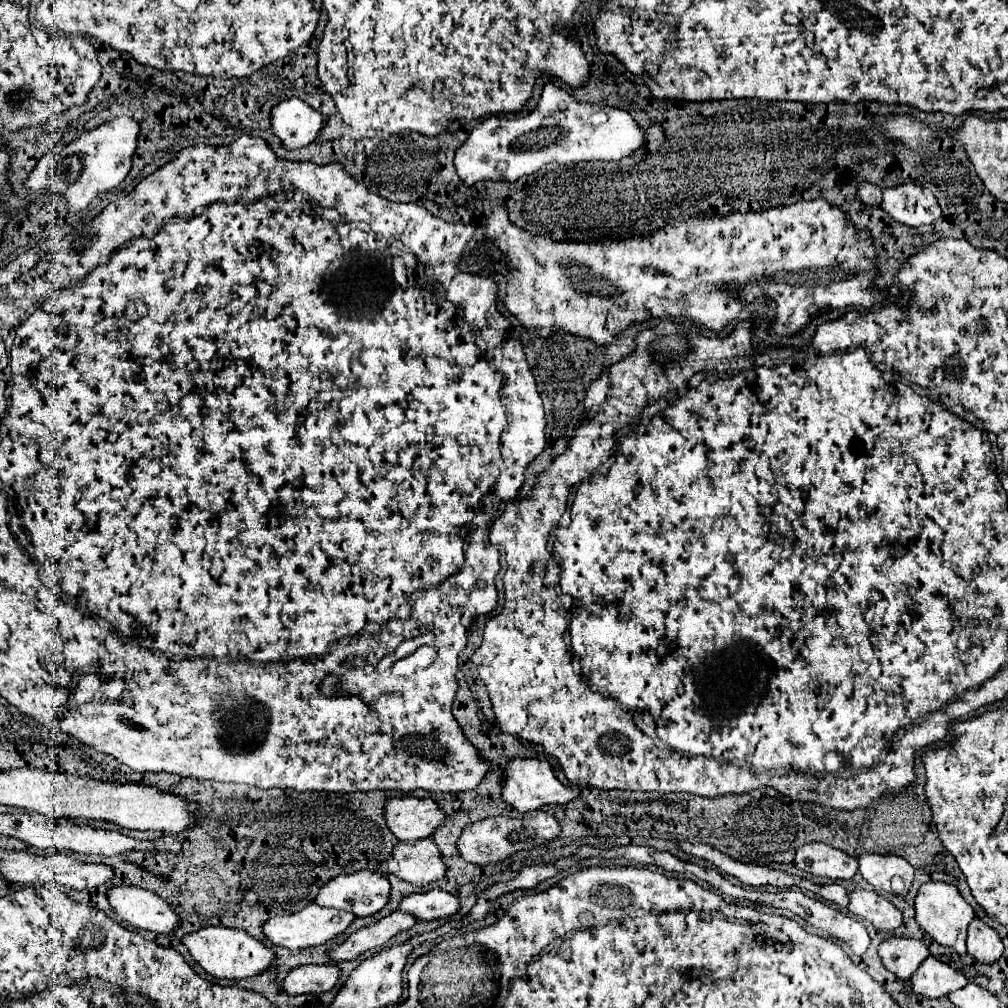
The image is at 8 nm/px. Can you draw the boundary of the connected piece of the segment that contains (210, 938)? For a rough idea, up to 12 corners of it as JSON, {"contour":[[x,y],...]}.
{"contour":[[207,926],[183,938],[213,978],[269,970],[275,952],[243,930]]}

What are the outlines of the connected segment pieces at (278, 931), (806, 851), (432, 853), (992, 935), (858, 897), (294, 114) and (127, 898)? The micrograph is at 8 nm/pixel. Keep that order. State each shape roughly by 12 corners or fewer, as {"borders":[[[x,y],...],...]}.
{"borders":[[[309,904],[263,934],[289,950],[321,946],[357,916]],[[823,842],[801,846],[797,870],[851,880],[857,860]],[[431,838],[397,844],[383,870],[427,886],[447,872]],[[983,920],[969,924],[967,950],[975,962],[993,964],[1003,954],[999,934]],[[855,890],[849,910],[883,932],[895,932],[901,910],[877,892]],[[299,98],[273,108],[271,128],[287,150],[311,144],[323,116]],[[137,886],[111,888],[117,918],[137,930],[173,934],[167,900]]]}

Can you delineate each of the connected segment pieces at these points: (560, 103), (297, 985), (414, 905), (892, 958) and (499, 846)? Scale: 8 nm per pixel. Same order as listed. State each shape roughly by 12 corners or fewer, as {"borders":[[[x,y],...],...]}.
{"borders":[[[547,82],[535,110],[479,122],[459,178],[515,182],[643,146],[629,112]],[[333,964],[299,966],[283,988],[295,994],[333,990],[341,970]],[[445,890],[411,894],[399,910],[419,920],[449,918],[461,910]],[[889,938],[879,946],[883,966],[909,980],[929,956],[913,938]],[[547,814],[495,816],[463,830],[465,862],[501,864],[561,834]]]}

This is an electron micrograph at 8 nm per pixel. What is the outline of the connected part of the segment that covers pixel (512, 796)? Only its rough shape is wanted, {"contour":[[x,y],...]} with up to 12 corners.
{"contour":[[517,758],[503,772],[515,810],[567,804],[579,786],[555,778],[547,760]]}

